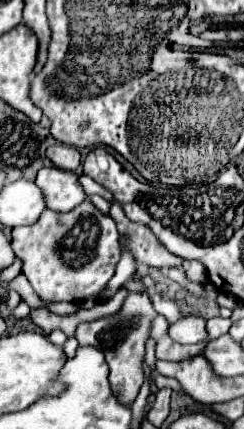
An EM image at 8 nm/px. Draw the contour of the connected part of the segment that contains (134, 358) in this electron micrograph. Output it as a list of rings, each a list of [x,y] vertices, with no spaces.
[[[131,293],[121,311],[105,317],[105,319],[97,319],[91,323],[79,323],[75,329],[75,339],[79,341],[79,345],[93,345],[97,349],[103,351],[105,361],[111,369],[109,373],[109,381],[111,381],[111,389],[113,395],[117,399],[121,399],[121,405],[133,405],[145,377],[143,377],[143,369],[141,369],[141,361],[145,357],[145,339],[149,337],[149,325],[155,319],[155,309],[151,305],[149,295],[139,295],[139,293]]]

